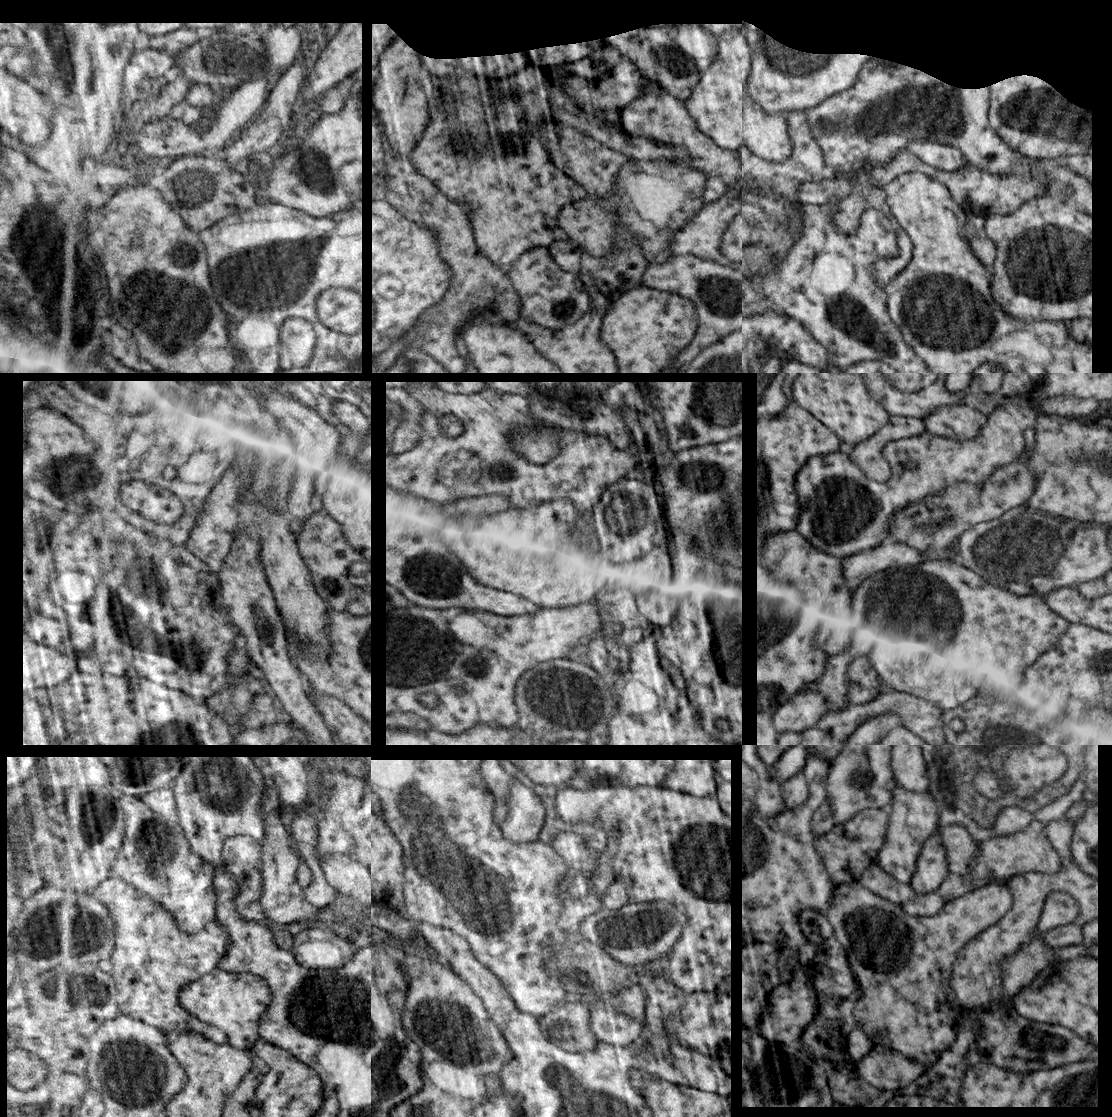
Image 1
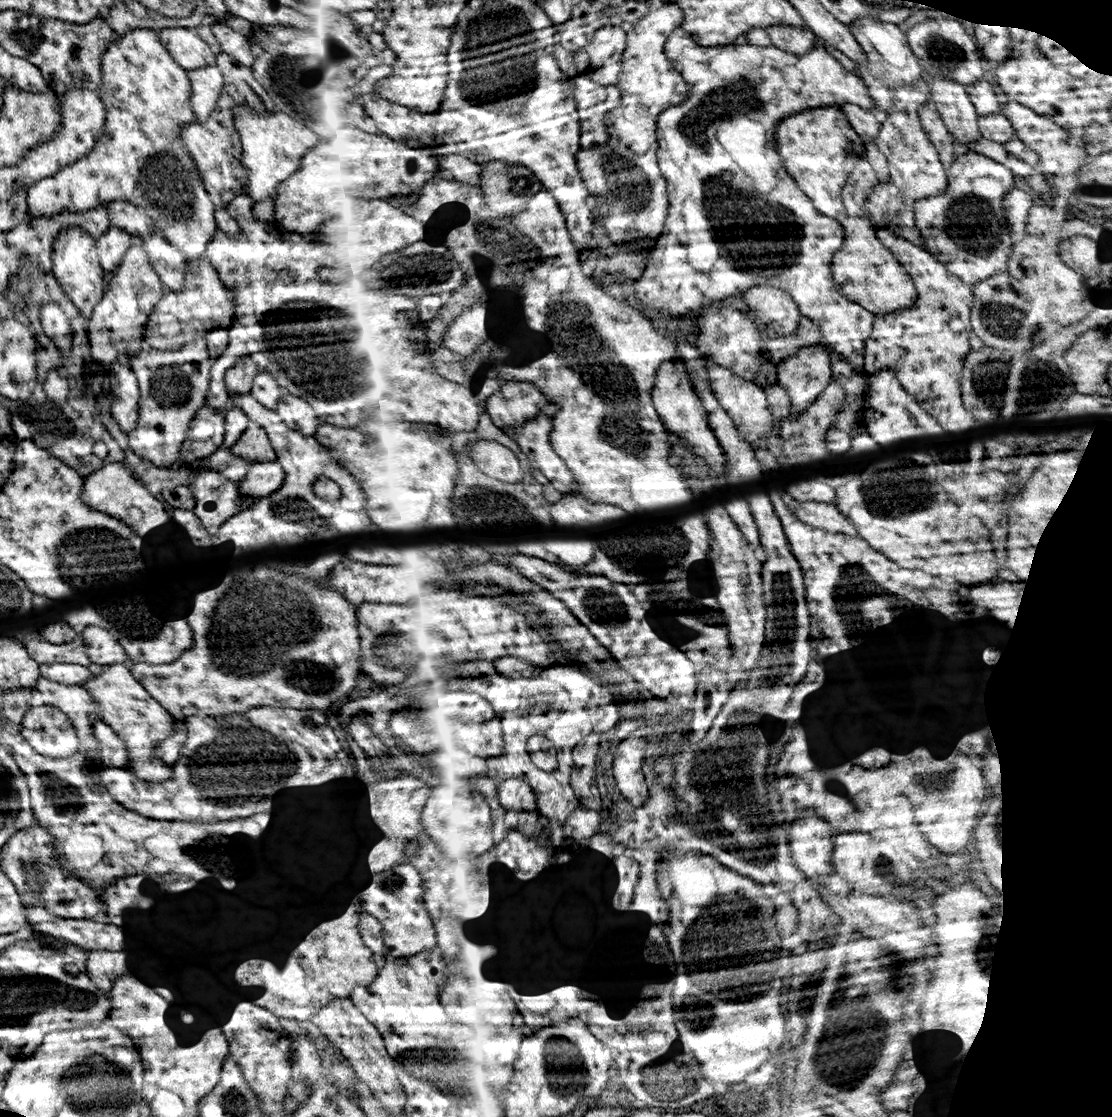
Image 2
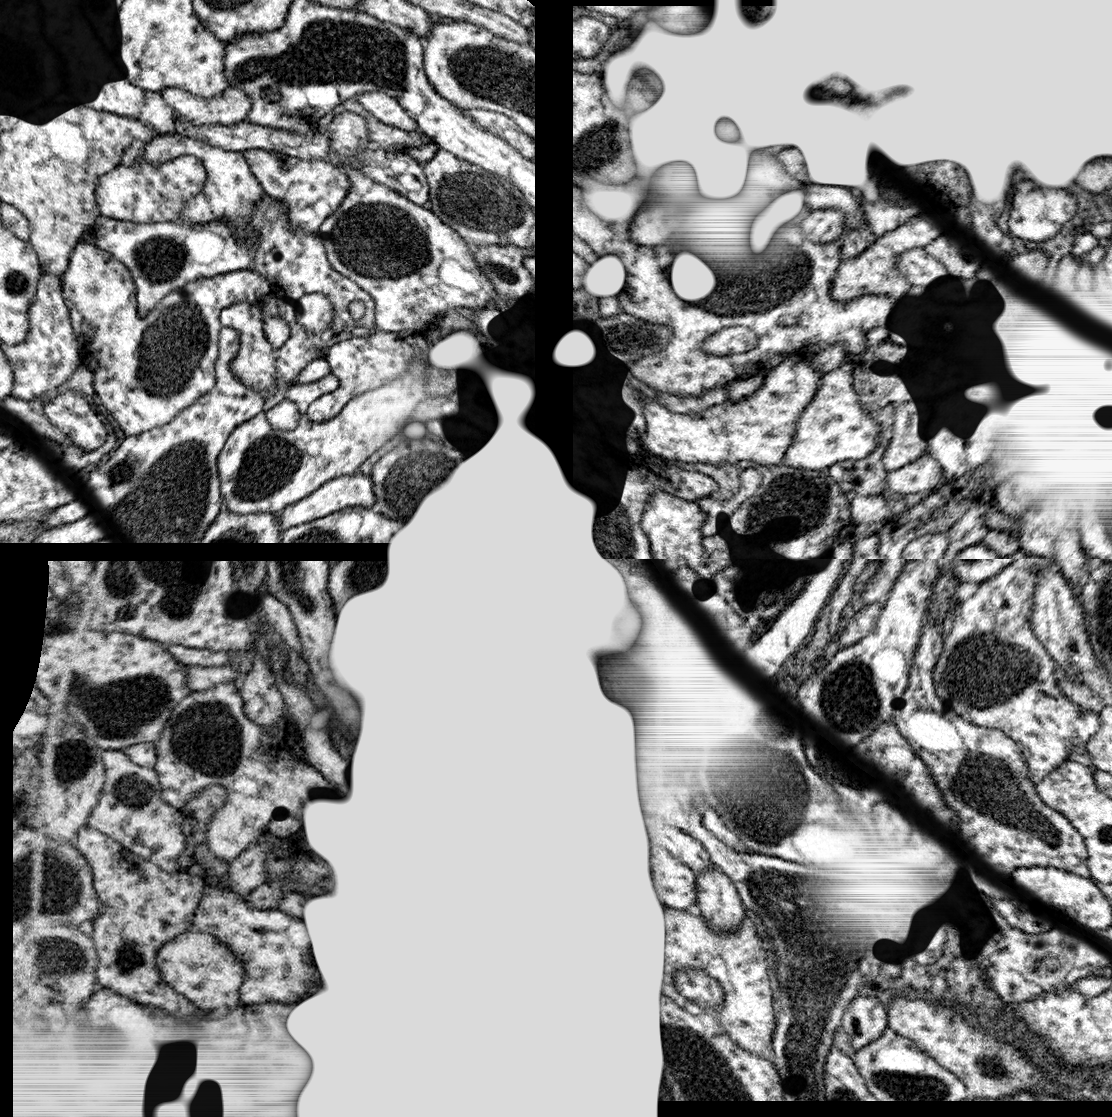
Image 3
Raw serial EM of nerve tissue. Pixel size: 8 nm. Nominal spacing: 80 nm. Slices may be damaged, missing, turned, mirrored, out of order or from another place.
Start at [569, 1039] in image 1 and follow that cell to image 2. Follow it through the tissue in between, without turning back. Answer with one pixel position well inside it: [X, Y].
[506, 186]

